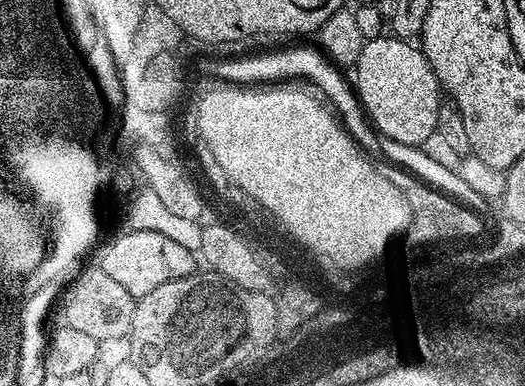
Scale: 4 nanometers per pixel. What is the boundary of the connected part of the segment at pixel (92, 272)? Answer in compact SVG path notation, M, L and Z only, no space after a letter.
M97 265L83 266L61 294L60 309L66 318L67 328L76 333L84 333L99 341L105 339L126 339L132 329L132 313L136 297L124 289L113 277L108 277L104 269Z

